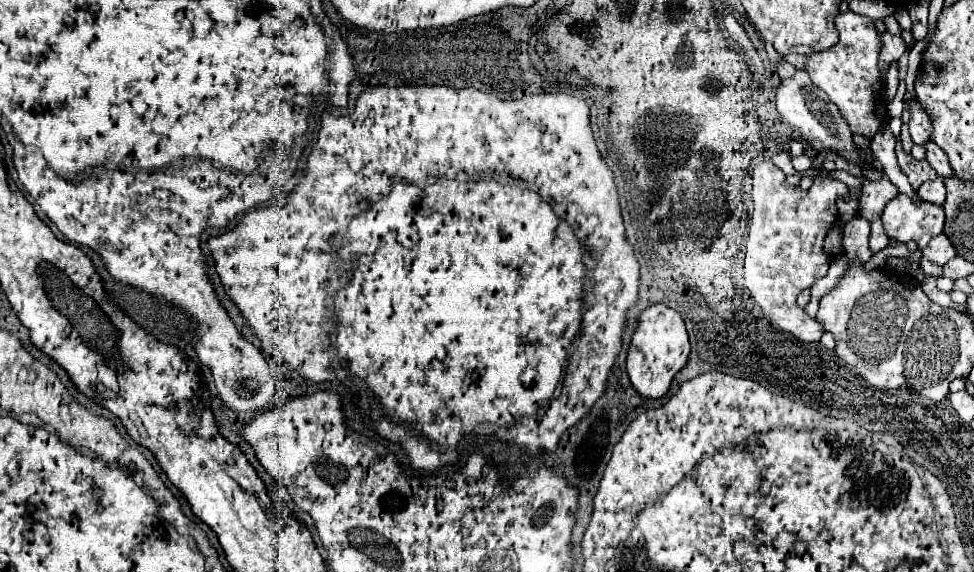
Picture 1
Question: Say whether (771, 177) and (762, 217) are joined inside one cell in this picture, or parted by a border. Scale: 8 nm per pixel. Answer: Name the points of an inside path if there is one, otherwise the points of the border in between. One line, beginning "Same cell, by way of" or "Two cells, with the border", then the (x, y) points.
Same cell, by way of (761, 197)

